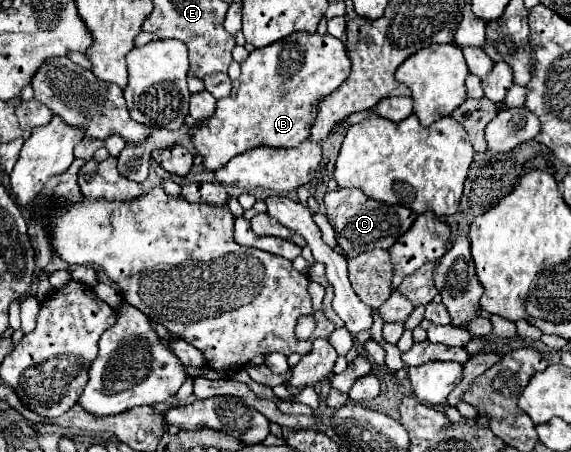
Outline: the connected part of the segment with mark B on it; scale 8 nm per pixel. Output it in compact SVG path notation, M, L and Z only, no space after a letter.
M292 34L266 48L256 48L242 62L242 74L238 78L236 92L232 92L228 98L218 100L212 118L198 122L192 132L194 148L198 154L204 156L204 166L208 170L218 170L218 168L226 166L234 156L244 154L256 146L268 146L268 148L298 146L310 134L310 126L318 112L318 100L324 94L332 94L346 80L348 72L350 72L350 60L346 56L346 48L338 38L334 38L330 34L326 34L326 36Z

